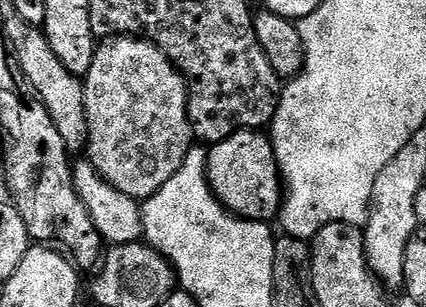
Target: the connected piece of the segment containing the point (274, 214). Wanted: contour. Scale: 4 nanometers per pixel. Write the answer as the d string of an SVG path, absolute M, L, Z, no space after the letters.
M254 130L252 132L234 132L231 138L212 145L207 152L207 178L209 188L215 194L220 204L241 217L242 220L259 220L262 222L273 222L278 219L281 205L283 203L283 181L281 179L281 168L277 165L277 155L273 149L272 139L264 131Z

